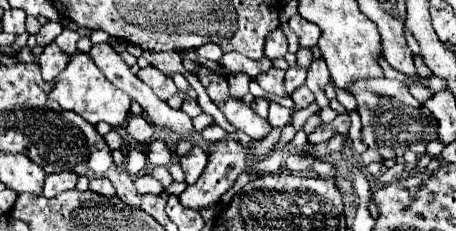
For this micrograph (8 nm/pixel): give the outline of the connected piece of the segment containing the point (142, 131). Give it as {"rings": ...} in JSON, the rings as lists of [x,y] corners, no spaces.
{"rings":[[[133,116],[133,118],[129,118],[125,130],[127,130],[129,138],[135,140],[135,142],[139,142],[139,144],[149,142],[151,136],[153,136],[153,126],[151,126],[143,116]]]}

